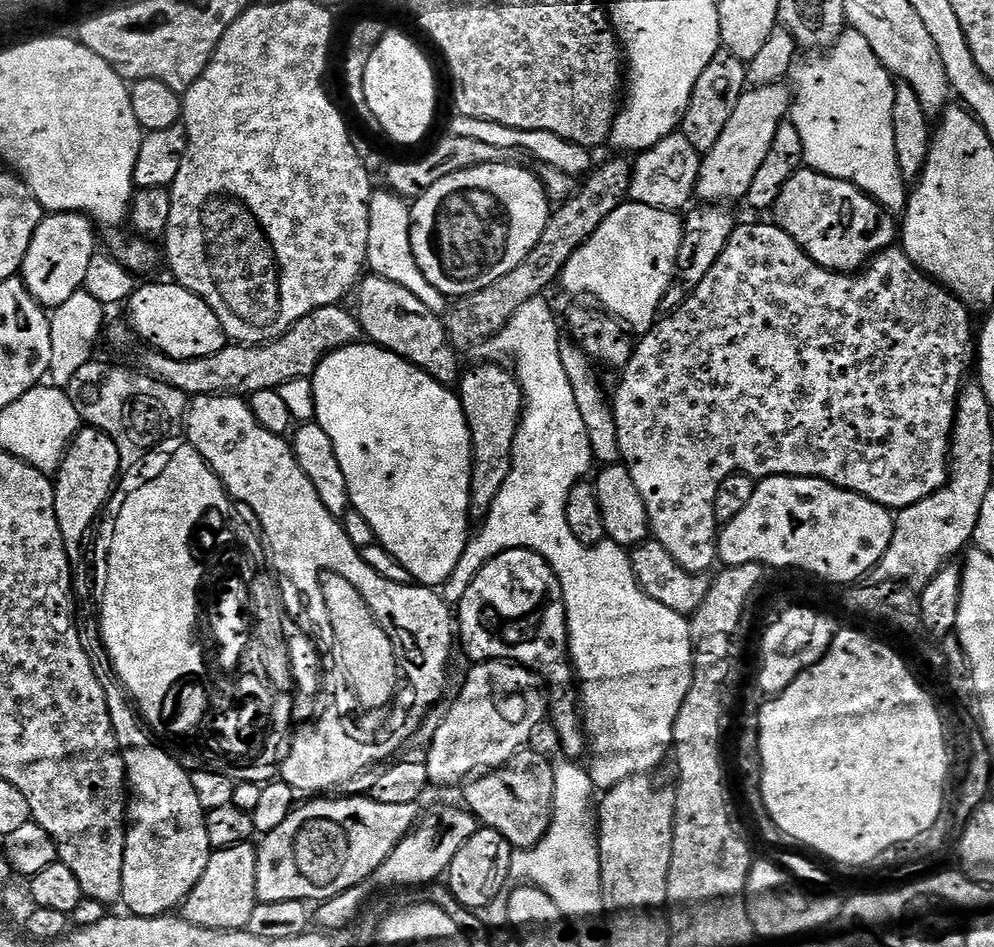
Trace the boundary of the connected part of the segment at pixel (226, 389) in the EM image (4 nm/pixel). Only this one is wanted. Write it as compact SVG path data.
M340 304L325 308L315 308L306 318L294 322L285 336L280 336L270 344L259 346L225 346L218 354L206 358L179 360L155 350L141 358L139 367L147 375L160 380L166 386L183 392L189 398L198 396L238 396L249 398L256 391L279 389L286 382L306 380L316 372L316 368L332 352L359 344L362 340L360 321Z

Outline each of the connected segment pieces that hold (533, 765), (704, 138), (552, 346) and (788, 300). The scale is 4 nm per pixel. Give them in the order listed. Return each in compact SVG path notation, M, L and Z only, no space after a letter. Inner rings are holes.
M521 750L502 768L485 772L463 785L463 807L467 808L483 827L494 830L510 842L513 849L533 848L541 843L550 828L554 810L554 772L552 760L540 752Z
M723 50L710 58L710 66L702 70L702 78L698 78L694 86L694 94L679 126L686 142L690 142L696 152L707 154L714 150L714 142L718 142L722 130L726 130L726 122L730 122L730 114L734 114L734 106L738 106L738 98L742 98L747 84L748 70L745 61L734 58L734 54Z
M535 296L518 308L514 318L510 318L510 322L506 322L498 334L483 344L475 345L474 352L480 355L481 361L504 366L509 363L507 360L512 360L514 375L524 391L524 414L514 438L510 474L506 482L502 482L502 490L498 498L494 498L490 514L479 525L480 533L477 536L475 533L469 539L462 558L458 558L458 566L454 566L454 574L450 574L442 586L442 595L448 605L459 605L462 594L466 594L478 570L506 550L525 548L539 554L550 565L562 586L568 615L568 654L578 681L578 707L582 713L586 748L590 753L586 769L594 788L607 790L618 786L618 782L626 782L626 778L631 776L651 773L651 768L658 767L667 752L669 755L674 744L674 722L692 685L692 625L685 617L670 610L670 606L654 602L654 598L642 591L634 578L631 555L625 549L607 538L588 548L574 538L566 522L566 498L573 486L581 483L588 471L593 471L594 461L586 422L582 422L578 402L574 399L574 389L570 387L570 377L562 367L562 333L546 301L544 296Z
M741 223L732 231L730 242L726 242L726 250L722 250L722 254L718 258L718 262L714 262L710 274L706 274L706 278L702 278L700 285L686 298L682 307L677 308L674 312L667 313L663 318L657 319L652 329L639 337L638 343L632 349L630 362L622 370L621 376L624 377L621 378L620 385L616 388L616 400L614 396L611 401L612 413L616 419L620 459L624 467L630 470L630 478L634 482L634 486L638 486L638 494L642 494L642 502L646 502L646 514L648 515L648 527L651 535L668 551L670 558L674 558L674 562L678 562L678 566L682 566L687 572L707 573L709 571L707 568L712 563L715 565L718 560L718 521L714 514L714 498L718 494L721 482L730 478L736 472L742 472L745 476L753 478L817 476L820 480L828 480L840 488L862 494L889 510L905 508L937 492L948 481L948 449L952 446L952 427L956 417L956 400L960 397L960 389L966 383L964 375L967 374L968 367L971 364L973 367L974 364L974 328L972 332L972 324L968 321L968 316L970 317L969 309L965 308L948 289L941 288L935 280L916 269L914 262L910 262L910 258L905 254L903 247L893 246L884 252L880 252L879 255L868 261L866 267L859 274L843 274L830 272L827 268L818 266L796 245L794 238L790 238L790 234L786 234L780 228L777 228L775 223Z

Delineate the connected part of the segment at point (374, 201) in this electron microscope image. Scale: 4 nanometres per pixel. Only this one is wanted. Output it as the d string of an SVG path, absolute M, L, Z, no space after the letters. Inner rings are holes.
M390 190L373 191L370 204L370 237L367 243L369 269L376 276L384 277L387 281L396 282L398 286L406 286L414 298L420 299L425 306L437 314L449 311L449 297L444 296L418 270L417 260L414 258L413 246L410 245L410 230L412 229L411 207L403 197L399 197Z

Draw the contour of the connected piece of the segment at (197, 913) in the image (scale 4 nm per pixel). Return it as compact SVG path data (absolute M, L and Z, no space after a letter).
M255 843L239 844L229 848L215 849L208 857L208 865L198 878L194 890L182 905L185 920L196 926L206 926L214 930L244 930L250 922L257 906L258 848Z

